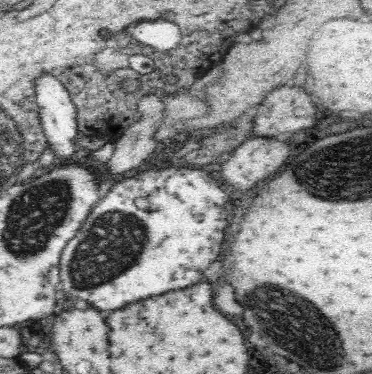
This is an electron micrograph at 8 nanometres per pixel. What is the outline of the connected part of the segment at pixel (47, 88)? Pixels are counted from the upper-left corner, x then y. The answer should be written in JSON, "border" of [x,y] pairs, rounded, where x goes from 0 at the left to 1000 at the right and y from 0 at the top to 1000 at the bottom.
{"border":[[[113,198],[91,211],[94,275],[102,283],[105,321],[113,324],[113,342],[124,350],[126,385],[148,417],[164,433],[191,422],[202,401],[199,372],[212,356],[207,342],[207,297],[191,267],[180,233],[142,198]]]}

